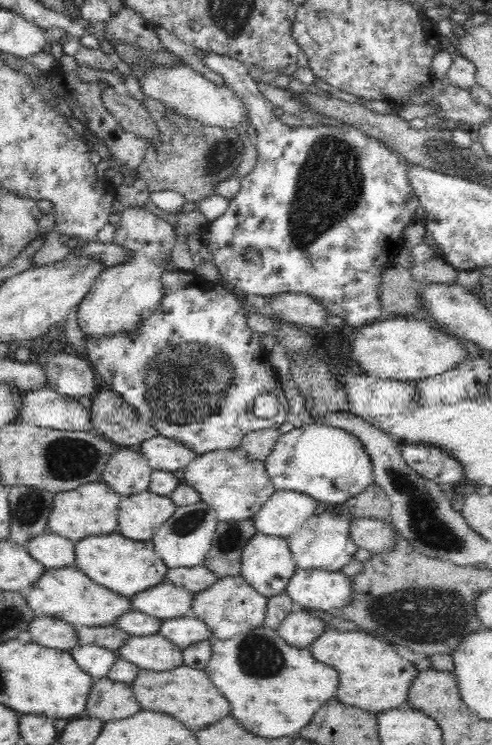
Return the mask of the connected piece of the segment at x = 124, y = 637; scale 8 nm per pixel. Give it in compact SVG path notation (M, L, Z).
M117 624L105 627L79 627L79 639L82 645L96 644L115 653L124 648L131 638L131 634Z

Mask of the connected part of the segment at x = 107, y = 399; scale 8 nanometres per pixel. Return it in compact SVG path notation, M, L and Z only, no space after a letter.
M105 387L96 392L92 400L90 411L95 435L123 448L159 435L156 427L142 422L136 408L126 403L118 392Z

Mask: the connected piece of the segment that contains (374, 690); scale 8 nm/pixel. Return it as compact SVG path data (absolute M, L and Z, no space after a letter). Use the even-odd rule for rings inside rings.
M326 631L318 640L315 640L309 649L312 654L324 664L329 664L340 673L342 684L337 690L336 698L344 704L350 704L358 708L364 708L371 713L381 713L387 710L409 707L409 690L413 682L417 680L421 673L411 661L404 659L396 650L394 645L388 643L379 636L370 632L362 631Z

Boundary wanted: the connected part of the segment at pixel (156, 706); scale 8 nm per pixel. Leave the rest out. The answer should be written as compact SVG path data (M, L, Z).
M185 664L164 672L141 669L131 685L142 709L170 714L184 722L188 728L209 727L232 712L230 702L218 692L207 672Z

